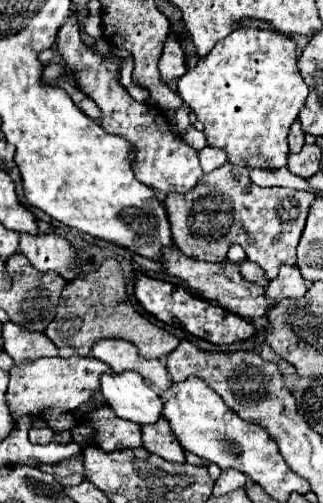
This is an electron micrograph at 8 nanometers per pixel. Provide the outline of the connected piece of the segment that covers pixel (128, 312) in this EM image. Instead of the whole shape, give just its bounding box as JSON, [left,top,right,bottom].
[48,258,180,358]

